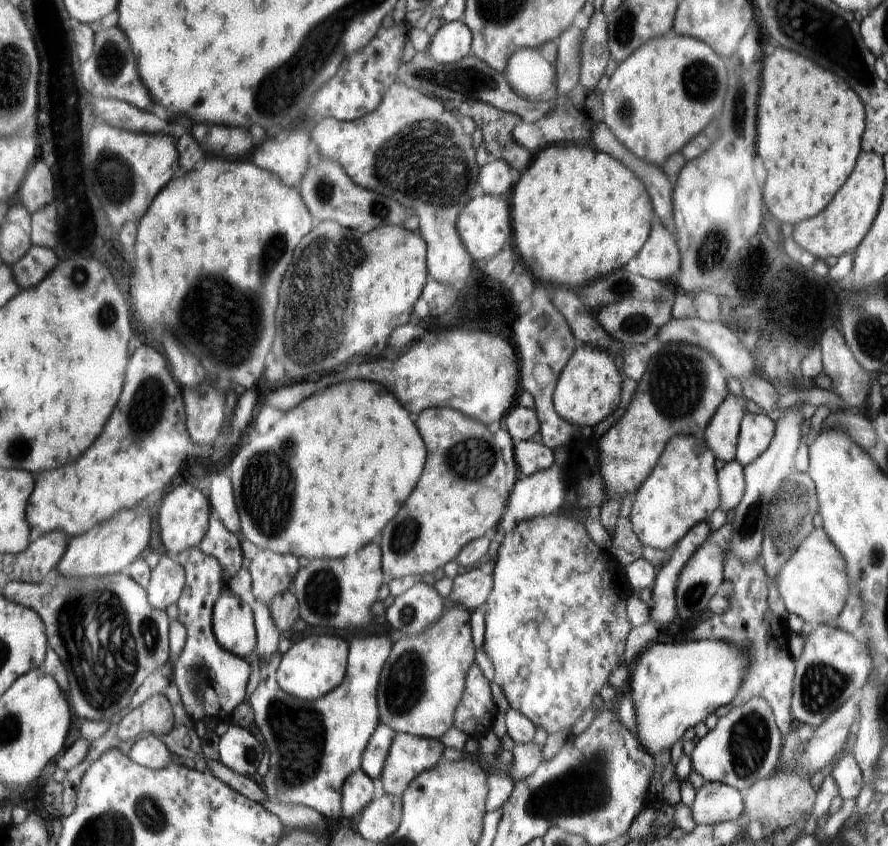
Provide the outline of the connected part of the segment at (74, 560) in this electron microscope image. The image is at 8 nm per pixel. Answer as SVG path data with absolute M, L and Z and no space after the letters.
M141 503L138 507L135 507L134 510L124 510L122 514L118 514L116 518L112 518L110 522L102 522L102 526L94 526L94 530L87 531L86 534L78 535L77 537L72 537L70 539L69 548L66 549L64 556L61 558L59 565L57 566L58 574L62 575L63 577L72 577L72 578L80 578L80 577L95 577L95 576L105 576L105 575L113 575L116 572L124 572L124 568L130 564L130 562L136 561L136 558L142 554L142 550L148 546L148 540L150 540L150 516L148 516L148 510L145 509L146 505L151 505L146 503Z

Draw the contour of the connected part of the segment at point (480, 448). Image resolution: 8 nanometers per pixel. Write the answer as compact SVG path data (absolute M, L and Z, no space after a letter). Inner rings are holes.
M430 407L417 417L421 437L430 442L430 462L425 462L426 474L420 475L420 482L410 494L408 502L398 510L394 520L390 520L382 532L382 566L388 579L414 575L431 578L435 570L456 559L470 541L486 536L488 524L494 522L486 522L488 516L478 512L478 506L486 508L486 500L476 500L476 494L482 486L502 492L506 484L502 450L496 446L496 440L486 425L450 407Z

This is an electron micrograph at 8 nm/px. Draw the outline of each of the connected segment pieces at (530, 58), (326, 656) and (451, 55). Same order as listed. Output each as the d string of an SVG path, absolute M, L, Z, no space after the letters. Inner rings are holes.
M533 48L518 49L503 72L518 95L540 102L556 98L556 73L557 67Z
M308 636L293 644L278 659L277 682L296 698L313 701L325 697L344 680L349 643L336 636Z
M443 21L426 51L439 63L460 61L472 54L472 31L463 21Z

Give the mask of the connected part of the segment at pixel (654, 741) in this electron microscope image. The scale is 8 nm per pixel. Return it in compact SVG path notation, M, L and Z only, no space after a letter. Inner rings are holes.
M682 636L671 641L664 640L650 644L648 650L640 655L636 668L632 672L632 700L634 710L637 710L637 723L634 732L642 746L656 757L662 753L670 753L672 746L682 740L688 728L696 726L705 720L708 714L715 712L721 706L729 705L741 688L741 682L747 667L745 649L726 641L683 640Z

